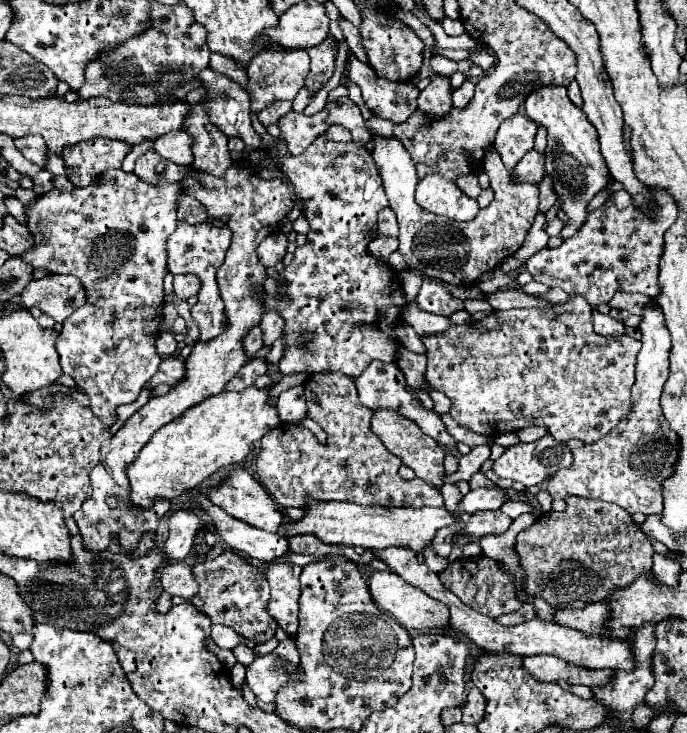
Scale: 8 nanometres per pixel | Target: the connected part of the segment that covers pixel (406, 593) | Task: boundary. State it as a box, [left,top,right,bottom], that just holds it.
[369,572,449,630]

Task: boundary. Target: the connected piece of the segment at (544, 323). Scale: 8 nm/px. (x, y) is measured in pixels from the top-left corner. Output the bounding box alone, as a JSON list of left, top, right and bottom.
[423,296,641,444]

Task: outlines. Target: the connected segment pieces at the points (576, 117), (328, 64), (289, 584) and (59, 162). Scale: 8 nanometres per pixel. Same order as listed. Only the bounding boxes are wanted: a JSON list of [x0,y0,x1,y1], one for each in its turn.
[[525,86,611,240],[305,32,337,98],[261,562,301,636],[43,152,67,174]]

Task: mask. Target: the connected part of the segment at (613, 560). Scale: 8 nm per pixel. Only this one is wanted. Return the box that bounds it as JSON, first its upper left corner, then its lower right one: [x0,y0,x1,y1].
[517,496,655,610]

